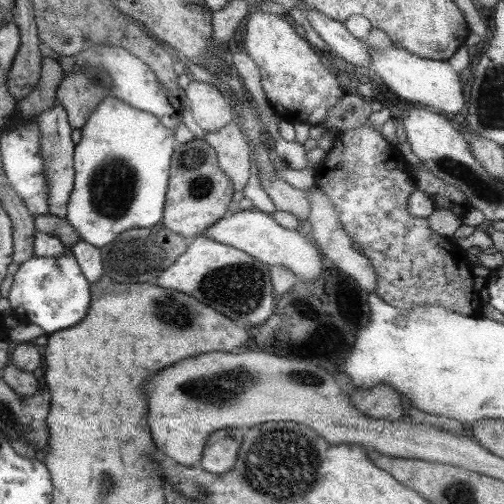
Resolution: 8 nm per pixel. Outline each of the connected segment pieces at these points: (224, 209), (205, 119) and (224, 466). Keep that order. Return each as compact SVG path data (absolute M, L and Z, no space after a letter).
M193 137L183 144L174 143L173 145L174 149L170 158L168 185L165 193L161 222L171 230L171 232L179 236L201 235L208 226L211 226L221 217L228 214L229 207L232 204L231 194L234 192L232 182L218 167L216 152L205 142L205 139L196 139Z
M191 80L184 89L193 121L207 133L232 123L230 102L212 84Z
M235 428L213 431L205 439L199 465L203 471L221 474L233 466L237 448L243 440L243 432Z

